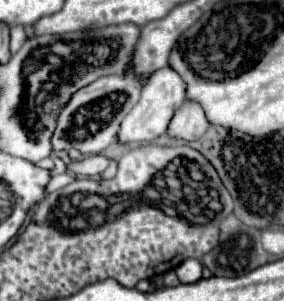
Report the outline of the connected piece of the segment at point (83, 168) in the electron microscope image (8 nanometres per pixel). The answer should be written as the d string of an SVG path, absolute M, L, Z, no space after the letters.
M90 155L80 161L70 161L68 171L74 175L78 175L78 173L80 175L98 175L108 167L108 163L110 163L110 159L104 155Z

